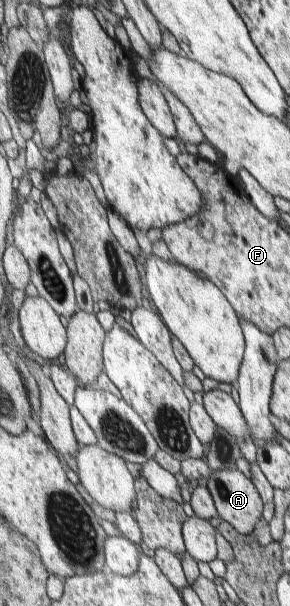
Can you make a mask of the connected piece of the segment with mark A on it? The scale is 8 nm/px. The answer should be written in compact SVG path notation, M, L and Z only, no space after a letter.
M237 468L216 470L208 478L220 517L249 537L263 517L263 496L253 479Z

